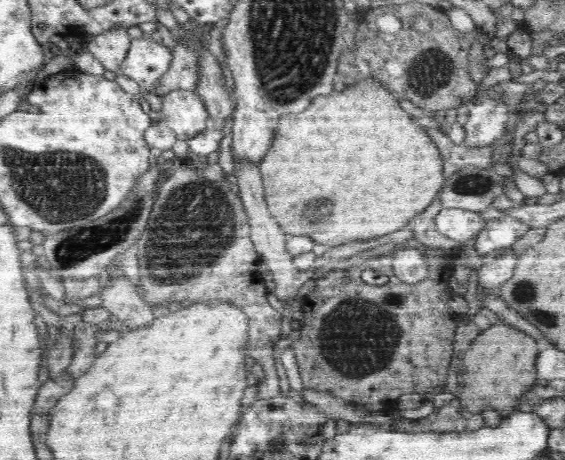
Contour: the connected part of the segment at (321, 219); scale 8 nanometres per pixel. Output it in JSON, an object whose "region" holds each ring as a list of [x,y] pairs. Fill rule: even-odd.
{"region":[[[372,78],[349,83],[342,91],[332,90],[328,95],[315,97],[302,113],[283,116],[273,135],[268,153],[257,166],[266,189],[264,199],[282,231],[295,236],[308,234],[316,244],[334,247],[398,231],[438,197],[444,184],[438,146],[402,109],[390,89]],[[312,199],[328,199],[334,205],[334,213],[328,217],[322,215],[326,209],[318,209],[318,202]]]}

